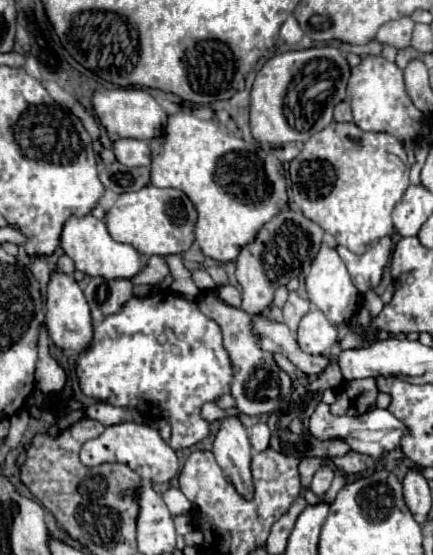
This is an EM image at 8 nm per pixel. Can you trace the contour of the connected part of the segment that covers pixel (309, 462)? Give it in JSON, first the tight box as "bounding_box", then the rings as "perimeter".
{"bounding_box":[300,459,322,489],"perimeter":[[[304,459],[300,463],[300,475],[302,475],[302,489],[310,485],[312,475],[316,473],[316,469],[322,465],[322,459]]]}

